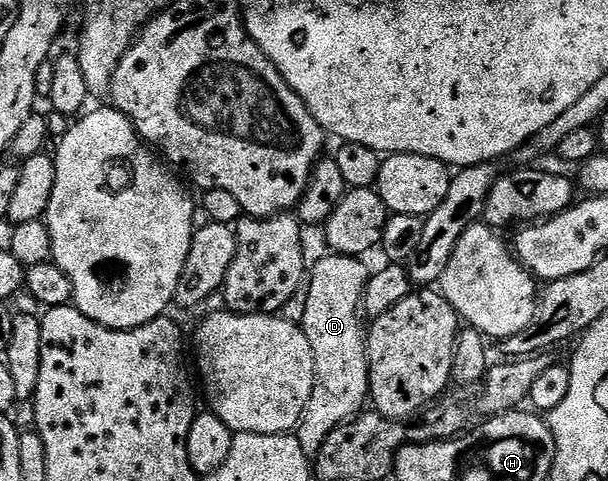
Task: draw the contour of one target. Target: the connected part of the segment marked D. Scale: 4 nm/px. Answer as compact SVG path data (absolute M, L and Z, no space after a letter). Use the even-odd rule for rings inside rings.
M328 253L328 258L323 258L315 267L310 267L309 301L305 304L305 316L302 328L309 340L309 348L313 348L313 364L315 365L315 383L313 392L309 396L309 404L305 404L305 412L299 417L297 437L301 448L309 456L314 456L321 444L325 444L325 436L333 432L342 422L350 422L364 409L371 388L371 371L367 369L367 339L365 326L359 323L363 293L367 287L369 270L362 266L358 257L349 254Z

